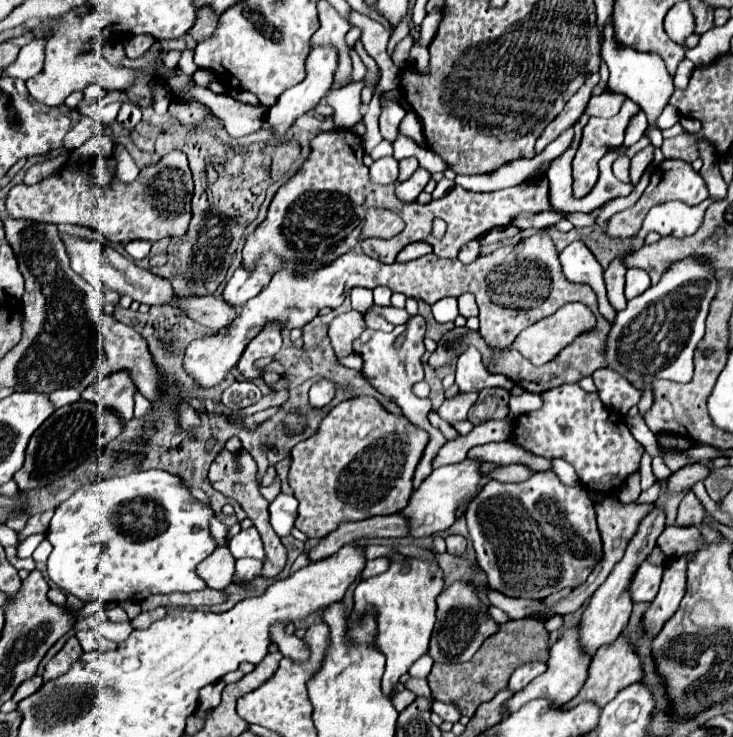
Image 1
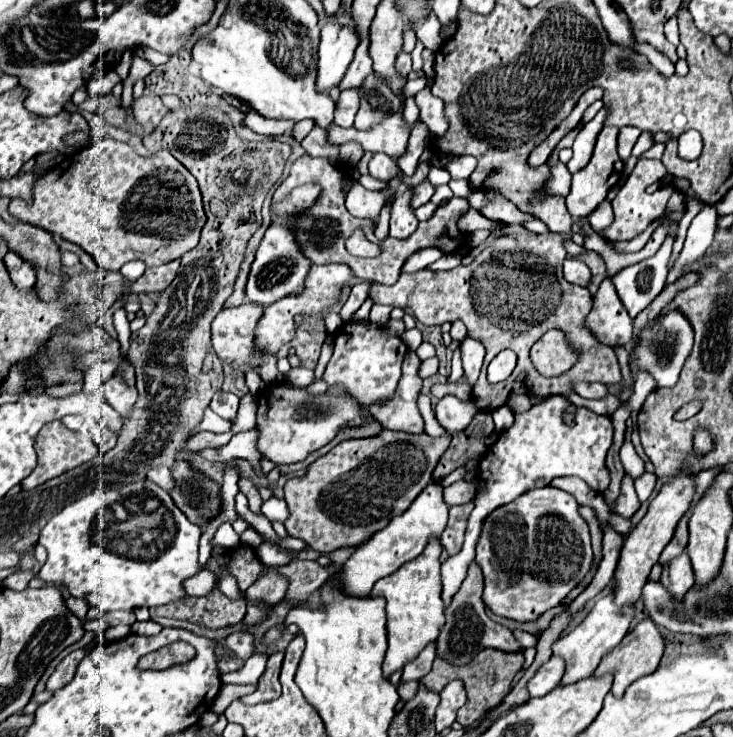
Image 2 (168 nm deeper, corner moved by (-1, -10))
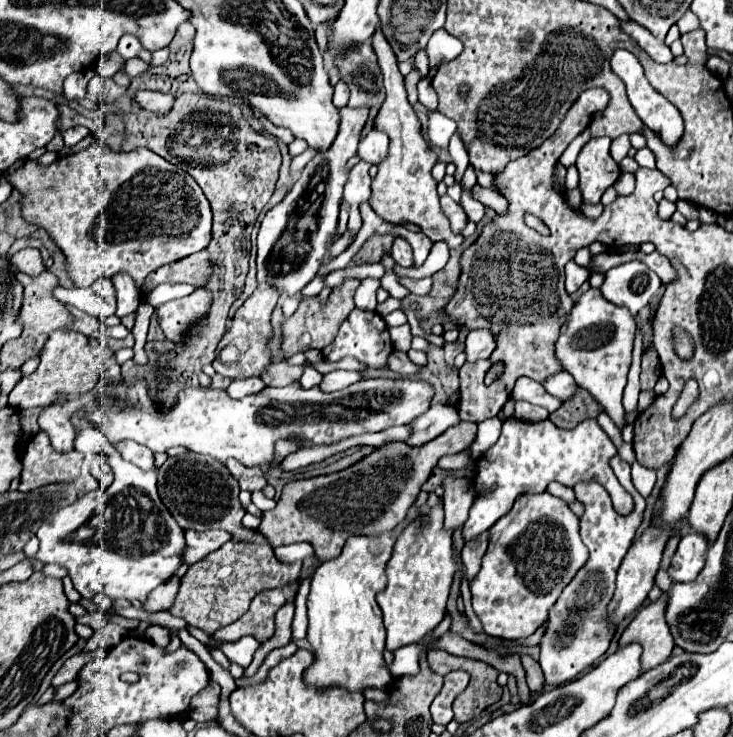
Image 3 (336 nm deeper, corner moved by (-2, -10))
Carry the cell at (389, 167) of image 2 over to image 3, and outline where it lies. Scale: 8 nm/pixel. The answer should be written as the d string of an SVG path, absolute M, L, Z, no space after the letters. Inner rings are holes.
M369 129L367 135L359 141L357 155L363 161L379 165L379 159L383 159L383 155L387 155L387 147L389 147L389 137L383 131Z

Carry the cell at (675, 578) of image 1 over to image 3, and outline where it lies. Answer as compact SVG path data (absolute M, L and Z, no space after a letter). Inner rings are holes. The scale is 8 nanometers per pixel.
M687 533L681 537L679 547L671 559L671 567L669 567L669 575L675 581L691 581L699 575L699 571L703 569L705 563L705 555L707 555L709 543L707 537L701 533Z

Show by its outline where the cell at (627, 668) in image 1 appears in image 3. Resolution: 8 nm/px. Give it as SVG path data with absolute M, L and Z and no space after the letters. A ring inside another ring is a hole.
M663 593L657 601L649 603L647 607L641 607L619 639L619 645L627 645L633 641L641 643L643 647L641 663L645 671L667 661L675 645L669 625L665 621L665 607L667 607L667 593Z

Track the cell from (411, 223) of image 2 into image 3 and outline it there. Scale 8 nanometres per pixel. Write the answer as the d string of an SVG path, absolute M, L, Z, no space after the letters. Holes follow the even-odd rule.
M397 237L397 239L395 239L395 243L393 243L391 253L393 253L391 257L395 259L395 263L397 263L397 265L401 265L401 267L413 267L413 253L411 253L411 245L409 245L405 239Z

